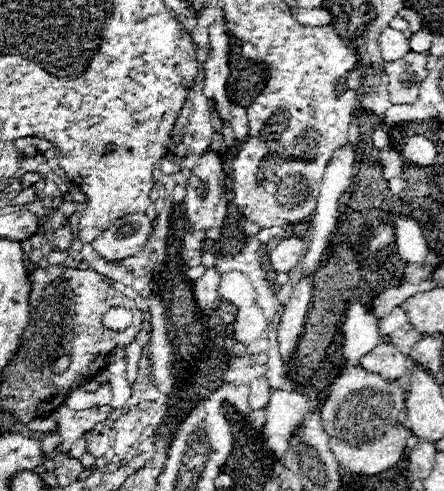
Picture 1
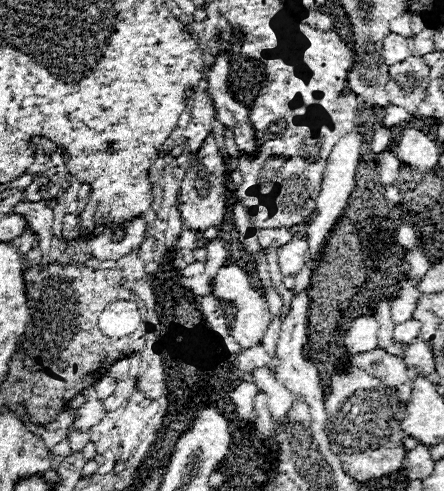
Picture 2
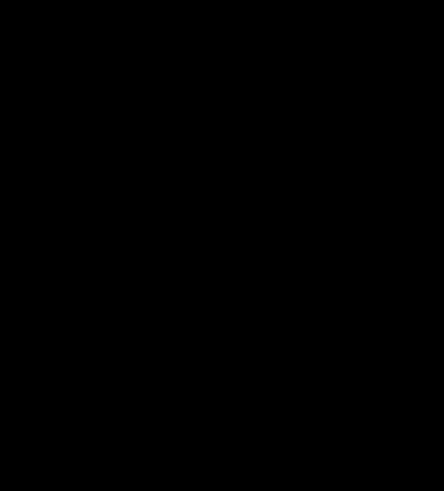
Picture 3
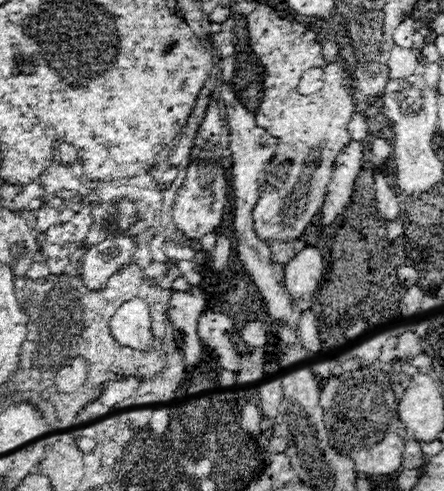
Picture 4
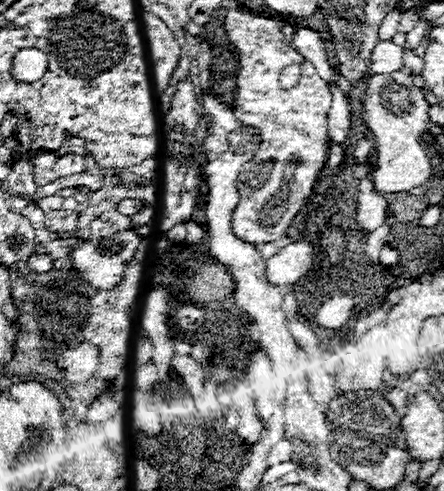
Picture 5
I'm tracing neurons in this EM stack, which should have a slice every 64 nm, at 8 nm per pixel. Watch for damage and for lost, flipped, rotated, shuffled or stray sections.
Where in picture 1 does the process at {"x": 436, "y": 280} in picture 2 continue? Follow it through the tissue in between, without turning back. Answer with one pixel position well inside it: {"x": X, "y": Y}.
{"x": 395, "y": 295}

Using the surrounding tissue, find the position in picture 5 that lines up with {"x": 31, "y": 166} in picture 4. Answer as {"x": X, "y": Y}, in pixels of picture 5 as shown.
{"x": 33, "y": 159}

